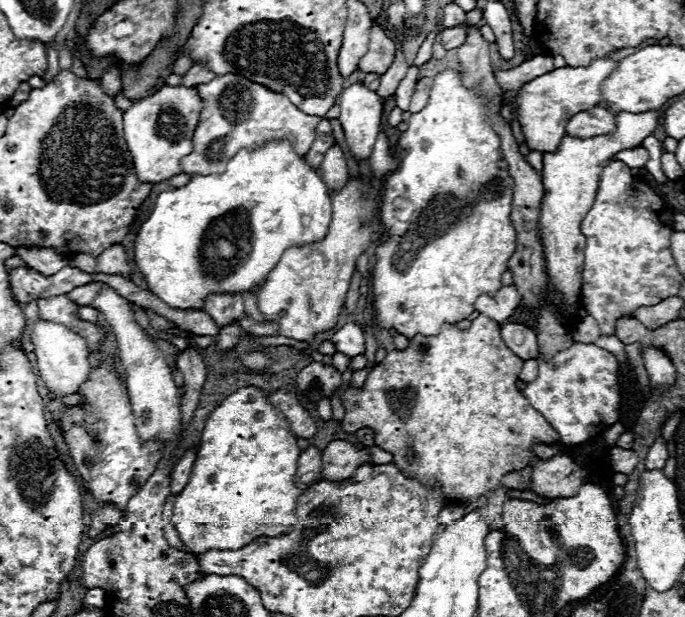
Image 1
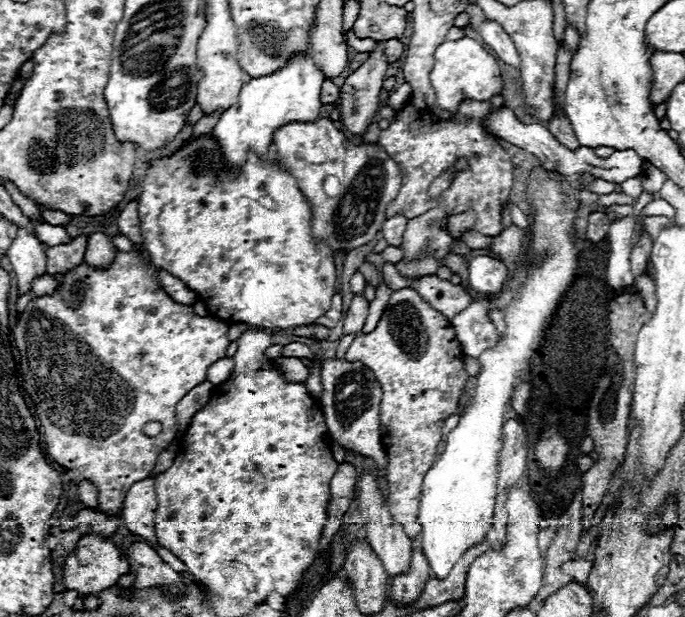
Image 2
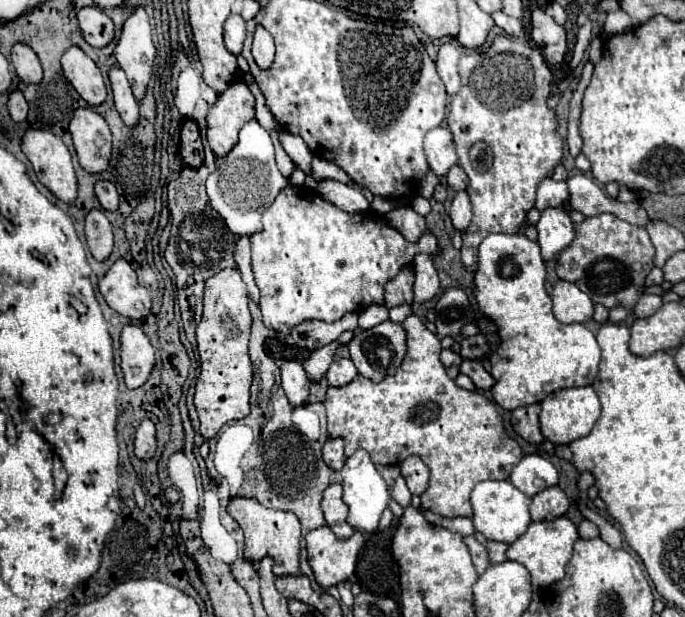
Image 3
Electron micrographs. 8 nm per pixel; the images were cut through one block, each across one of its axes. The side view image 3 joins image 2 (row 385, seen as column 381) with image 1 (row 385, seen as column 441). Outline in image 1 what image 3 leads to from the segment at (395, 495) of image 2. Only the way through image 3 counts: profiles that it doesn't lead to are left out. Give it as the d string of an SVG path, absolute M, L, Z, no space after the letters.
M480 314L472 320L468 330L460 330L452 324L442 324L436 336L414 336L406 350L392 350L386 358L374 366L360 390L346 386L340 396L344 406L344 432L356 432L364 426L374 430L374 442L384 452L394 456L394 464L406 474L420 480L438 480L446 500L468 504L478 496L488 496L488 506L480 510L480 516L496 530L504 528L498 514L502 502L508 498L506 488L500 486L504 474L514 468L524 468L534 458L530 446L534 442L550 444L558 440L558 434L542 418L538 410L516 388L518 374L524 360L512 354L500 338L498 322Z

